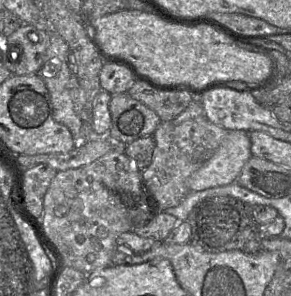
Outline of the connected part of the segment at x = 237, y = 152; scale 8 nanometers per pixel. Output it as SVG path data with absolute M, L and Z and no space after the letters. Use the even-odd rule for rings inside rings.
M229 130L214 155L189 177L190 192L236 182L243 165L251 157L248 133Z

